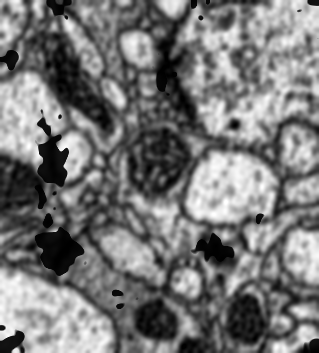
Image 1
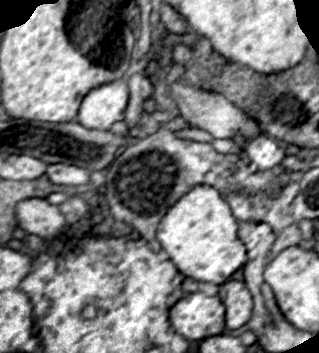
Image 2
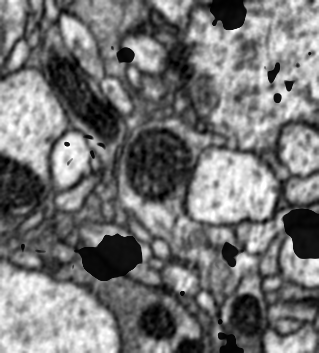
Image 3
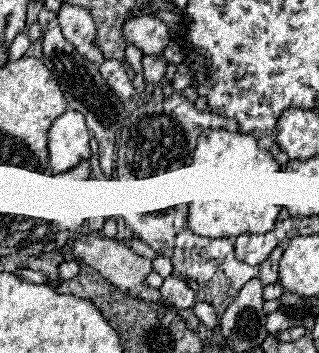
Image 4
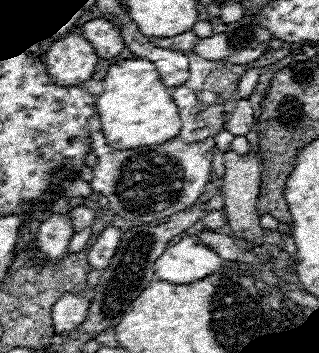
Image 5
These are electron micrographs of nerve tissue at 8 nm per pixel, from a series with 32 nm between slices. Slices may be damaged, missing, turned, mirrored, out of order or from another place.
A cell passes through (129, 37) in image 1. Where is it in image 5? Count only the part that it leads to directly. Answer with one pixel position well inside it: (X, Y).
(53, 237)

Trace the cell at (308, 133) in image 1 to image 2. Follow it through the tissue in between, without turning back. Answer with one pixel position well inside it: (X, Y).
(197, 316)

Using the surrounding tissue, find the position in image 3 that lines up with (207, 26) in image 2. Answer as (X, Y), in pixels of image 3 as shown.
(45, 286)

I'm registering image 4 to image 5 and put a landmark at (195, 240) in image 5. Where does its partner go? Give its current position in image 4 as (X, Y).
(85, 162)

